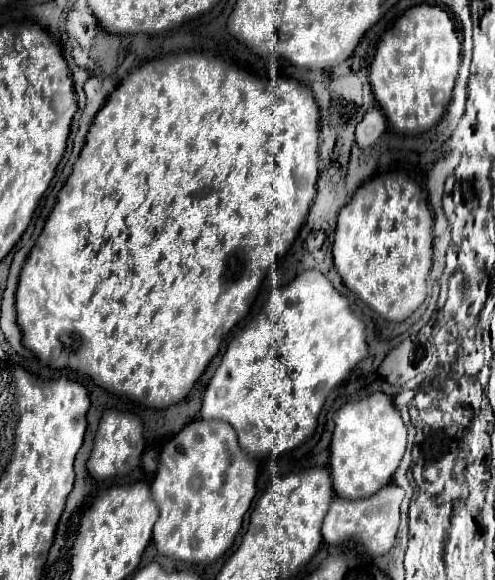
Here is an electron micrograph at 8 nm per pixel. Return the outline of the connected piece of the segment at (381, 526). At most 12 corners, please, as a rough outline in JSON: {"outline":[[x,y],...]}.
{"outline":[[394,483],[358,501],[336,497],[328,545],[356,539],[372,557],[396,539],[404,491]]}

